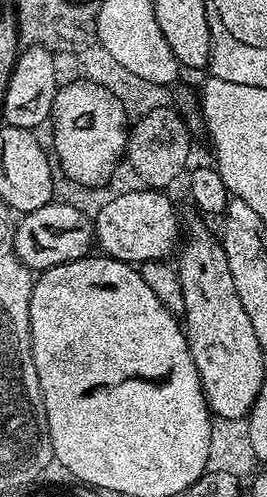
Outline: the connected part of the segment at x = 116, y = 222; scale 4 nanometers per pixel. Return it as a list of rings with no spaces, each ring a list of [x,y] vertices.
[[[147,186],[143,187],[139,192],[130,192],[124,193],[120,197],[115,198],[112,202],[106,202],[104,206],[102,206],[101,210],[98,211],[98,214],[94,218],[94,240],[98,245],[99,251],[103,253],[105,256],[112,257],[113,260],[121,260],[124,264],[130,264],[133,266],[139,266],[144,264],[148,260],[168,260],[169,257],[177,251],[178,241],[182,236],[182,220],[180,224],[180,220],[176,217],[176,208],[172,205],[172,200],[168,197],[169,193],[164,190],[153,190]]]

